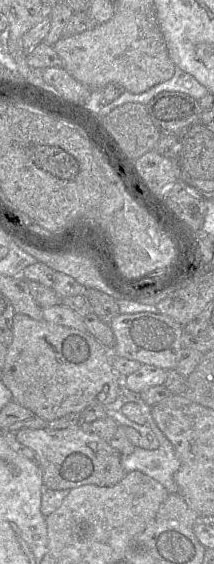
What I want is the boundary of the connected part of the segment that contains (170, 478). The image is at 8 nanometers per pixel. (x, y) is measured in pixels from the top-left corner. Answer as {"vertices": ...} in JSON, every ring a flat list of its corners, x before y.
{"vertices":[[152,416,145,417,146,425,150,427,159,442,156,450,145,450,135,447,130,455,121,457,121,465,126,473,139,471,158,481,168,493,177,493,175,475,179,468,177,453,156,426]]}

